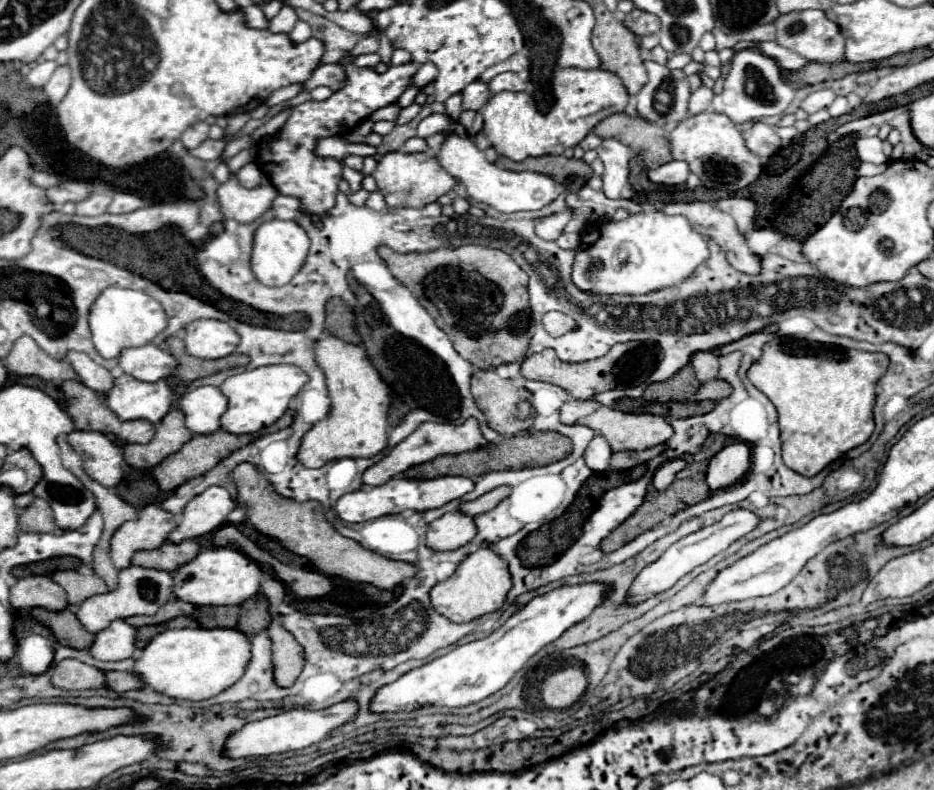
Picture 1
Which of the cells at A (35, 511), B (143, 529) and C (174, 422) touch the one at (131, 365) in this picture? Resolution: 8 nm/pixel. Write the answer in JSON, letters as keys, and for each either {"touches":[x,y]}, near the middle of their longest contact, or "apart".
{"A":"apart","B":"apart","C":"apart"}

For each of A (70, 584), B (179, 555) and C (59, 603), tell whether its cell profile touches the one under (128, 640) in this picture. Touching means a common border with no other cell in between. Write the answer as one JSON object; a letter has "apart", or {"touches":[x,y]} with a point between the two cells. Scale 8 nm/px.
{"A":"apart","B":"apart","C":"apart"}

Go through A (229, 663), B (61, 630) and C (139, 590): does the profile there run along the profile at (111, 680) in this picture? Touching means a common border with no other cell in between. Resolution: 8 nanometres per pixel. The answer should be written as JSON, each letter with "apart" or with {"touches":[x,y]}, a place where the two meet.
{"A":{"touches":[137,678]},"B":"apart","C":"apart"}

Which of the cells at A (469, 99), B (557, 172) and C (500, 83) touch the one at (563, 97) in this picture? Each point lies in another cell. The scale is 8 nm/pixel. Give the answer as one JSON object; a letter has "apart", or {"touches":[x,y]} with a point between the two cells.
{"A":{"touches":[485,104]},"B":{"touches":[529,156]},"C":{"touches":[510,90]}}

